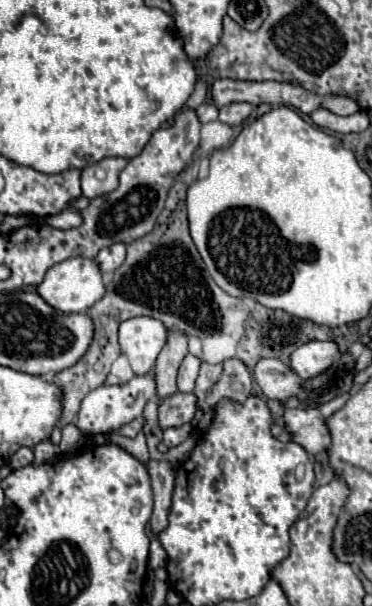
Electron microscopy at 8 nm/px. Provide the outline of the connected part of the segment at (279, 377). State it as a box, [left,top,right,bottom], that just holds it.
[255,359,303,399]

